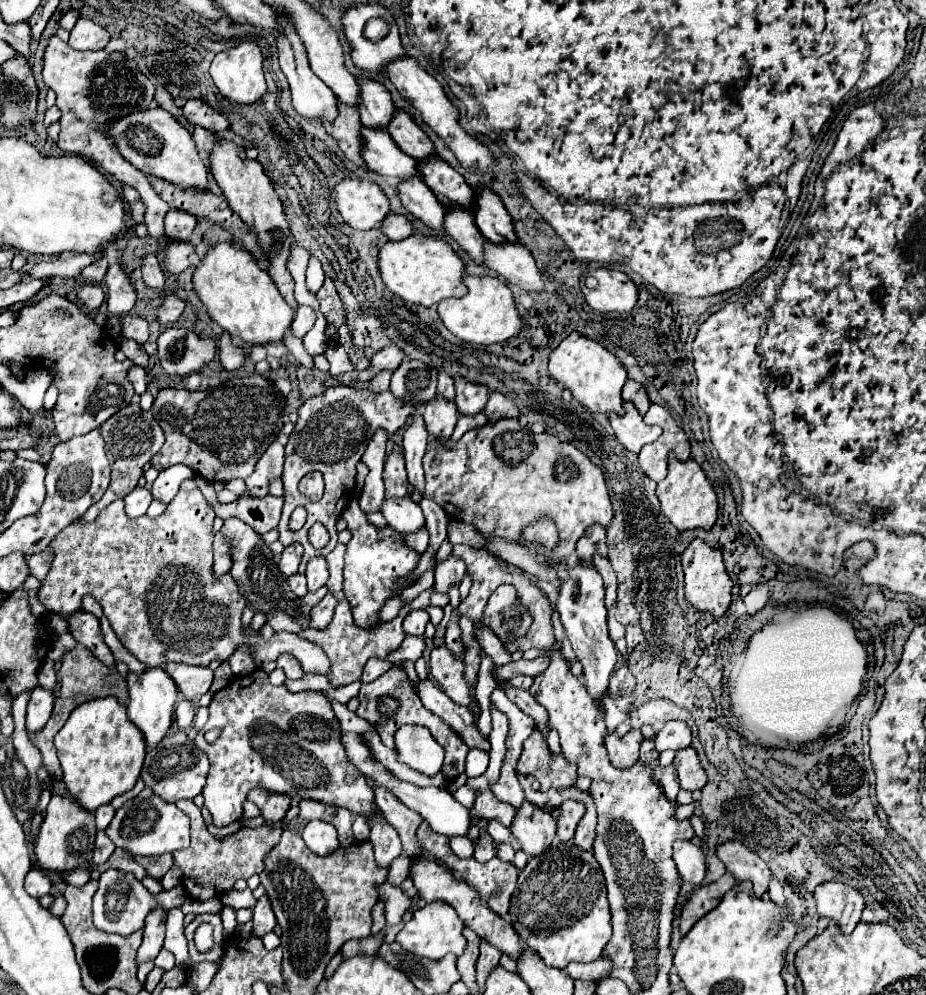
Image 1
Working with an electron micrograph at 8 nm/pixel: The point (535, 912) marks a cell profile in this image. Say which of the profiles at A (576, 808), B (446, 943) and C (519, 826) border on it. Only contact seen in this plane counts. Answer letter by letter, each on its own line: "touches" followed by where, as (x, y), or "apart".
A: touches (562, 841)
B: apart
C: touches (544, 849)

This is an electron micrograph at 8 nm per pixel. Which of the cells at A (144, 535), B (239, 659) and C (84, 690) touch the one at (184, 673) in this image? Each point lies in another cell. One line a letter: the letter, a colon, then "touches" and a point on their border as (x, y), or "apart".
A: touches (186, 663)
B: apart
C: apart

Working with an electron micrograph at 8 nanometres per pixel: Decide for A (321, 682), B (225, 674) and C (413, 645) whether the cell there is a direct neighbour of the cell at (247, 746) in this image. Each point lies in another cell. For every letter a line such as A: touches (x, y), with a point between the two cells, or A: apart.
A: touches (300, 691)
B: touches (224, 687)
C: apart

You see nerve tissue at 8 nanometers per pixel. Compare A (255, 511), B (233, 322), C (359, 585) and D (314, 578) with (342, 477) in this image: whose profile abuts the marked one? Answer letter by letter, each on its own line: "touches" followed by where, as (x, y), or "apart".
A: touches (280, 513)
B: apart
C: touches (346, 505)
D: touches (313, 558)

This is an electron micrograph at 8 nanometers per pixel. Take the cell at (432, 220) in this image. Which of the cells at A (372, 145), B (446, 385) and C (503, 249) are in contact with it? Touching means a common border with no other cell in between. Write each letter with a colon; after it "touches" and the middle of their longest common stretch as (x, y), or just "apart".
A: touches (409, 177)
B: apart
C: apart

